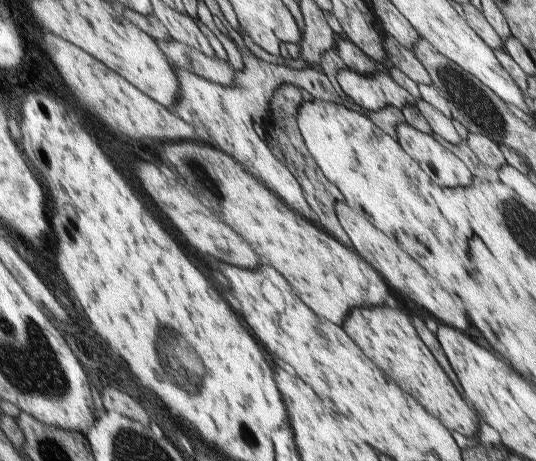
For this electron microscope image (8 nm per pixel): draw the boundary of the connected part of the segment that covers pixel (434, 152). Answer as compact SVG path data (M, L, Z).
M407 124L397 126L397 144L421 168L421 172L439 188L457 190L473 184L469 168L431 136L413 130Z

